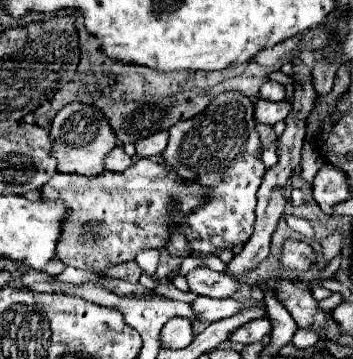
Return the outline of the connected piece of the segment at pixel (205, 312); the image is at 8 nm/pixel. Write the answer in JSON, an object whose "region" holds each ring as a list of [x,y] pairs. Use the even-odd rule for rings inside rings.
{"region":[[[198,297],[192,303],[192,309],[200,321],[220,321],[220,319],[236,315],[242,309],[242,301],[232,299],[232,297],[226,297],[226,299]]]}

